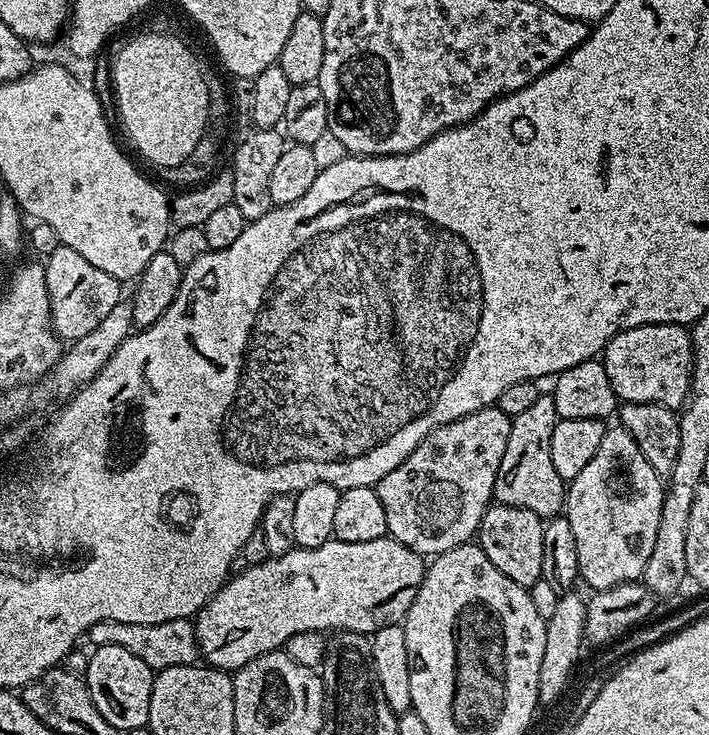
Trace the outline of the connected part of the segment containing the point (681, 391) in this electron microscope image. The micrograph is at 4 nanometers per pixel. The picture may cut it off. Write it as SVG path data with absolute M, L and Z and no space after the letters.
M647 324L622 330L604 347L602 363L621 401L683 409L692 391L691 331L682 324Z

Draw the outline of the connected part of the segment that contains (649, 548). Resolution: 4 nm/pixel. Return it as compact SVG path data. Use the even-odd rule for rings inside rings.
M619 426L609 427L604 433L602 442L595 452L594 458L590 458L590 463L582 469L582 474L574 478L566 488L566 515L570 522L570 527L574 529L574 542L578 542L578 570L580 580L589 584L589 589L599 590L601 588L613 588L619 584L631 584L639 581L646 570L646 562L650 562L650 554L654 550L654 538L658 534L658 522L662 518L662 502L664 501L665 485L662 477L646 462L646 457L642 455L642 450L638 450L638 442L630 438L630 434L625 428Z

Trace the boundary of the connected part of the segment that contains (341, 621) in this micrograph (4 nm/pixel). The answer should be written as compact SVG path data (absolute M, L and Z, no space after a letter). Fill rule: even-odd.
M389 535L374 538L374 542L342 542L333 538L322 546L294 547L281 556L269 556L260 565L233 575L196 613L194 625L200 655L213 668L235 670L262 654L283 649L294 634L324 634L327 628L371 634L387 624L401 623L422 586L425 571L425 557Z

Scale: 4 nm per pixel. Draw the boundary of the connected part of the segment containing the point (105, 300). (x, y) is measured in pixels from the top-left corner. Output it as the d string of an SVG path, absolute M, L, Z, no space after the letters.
M58 247L54 254L46 257L44 277L48 287L50 310L52 311L52 329L61 341L71 342L82 338L82 334L90 334L116 304L121 303L121 281L115 280L106 270L98 270L98 266L90 266L78 250Z

